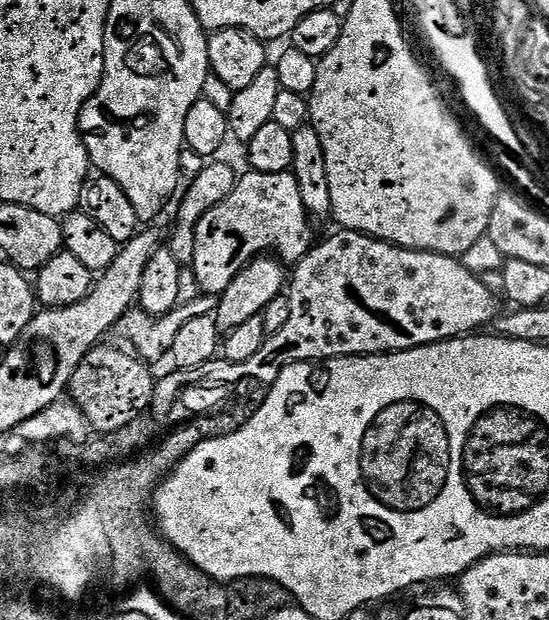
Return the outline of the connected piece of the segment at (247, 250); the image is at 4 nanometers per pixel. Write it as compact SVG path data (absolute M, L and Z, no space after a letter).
M248 171L245 177L243 174L237 180L236 189L228 197L226 208L228 210L221 215L216 230L204 242L199 242L190 264L204 293L223 295L231 281L261 255L272 254L281 262L299 263L313 248L312 225L308 222L310 214L302 203L295 176Z

